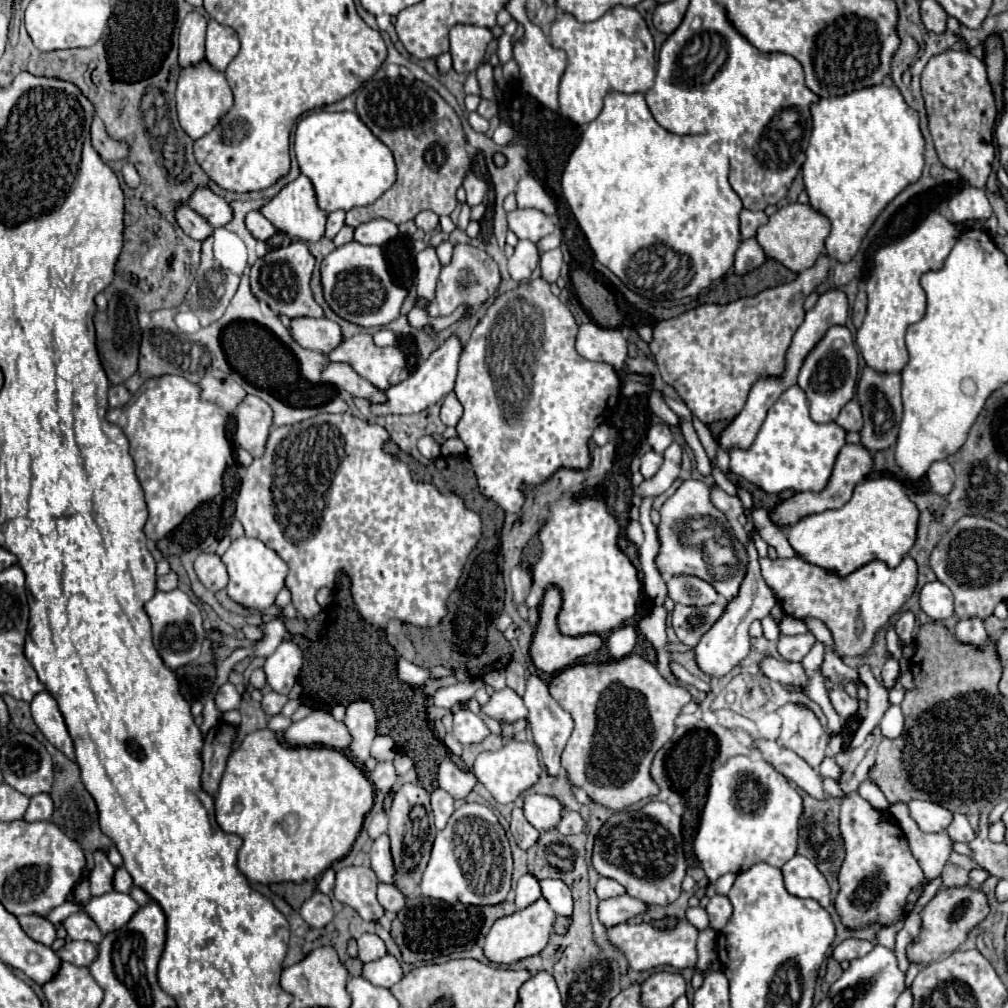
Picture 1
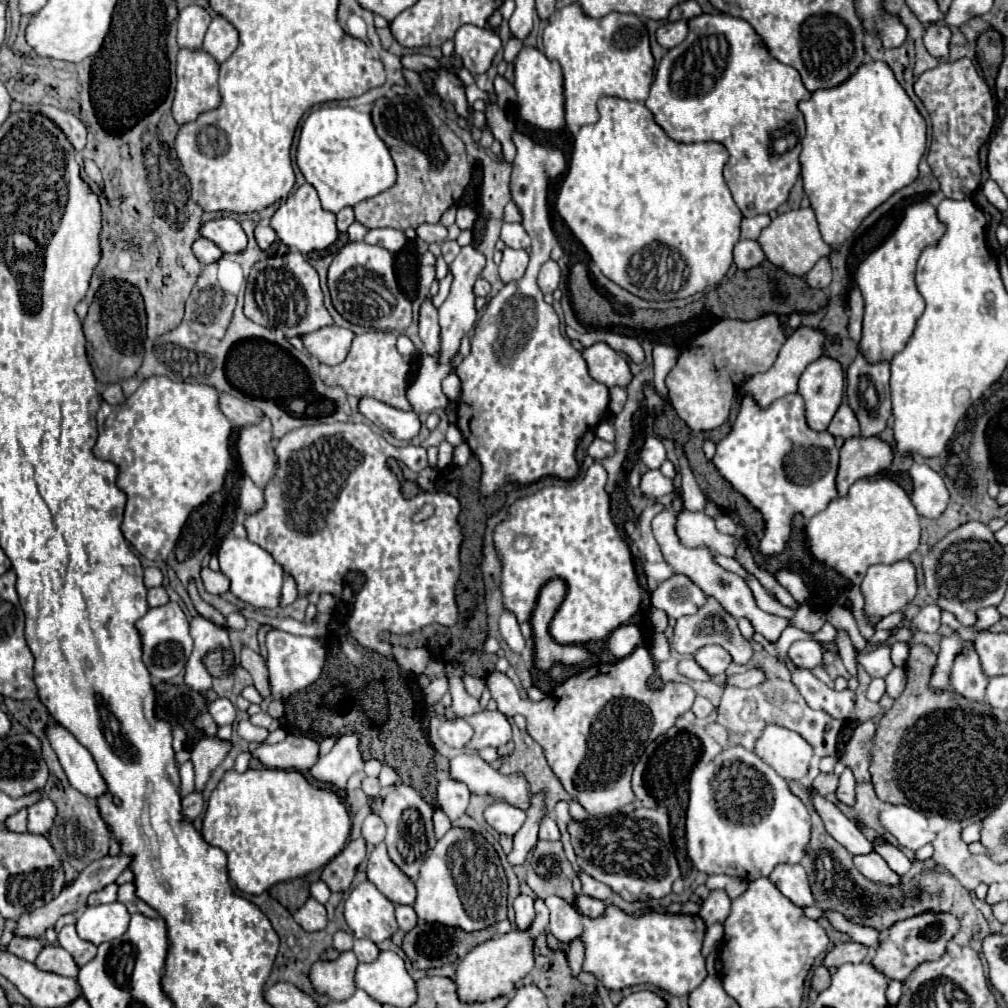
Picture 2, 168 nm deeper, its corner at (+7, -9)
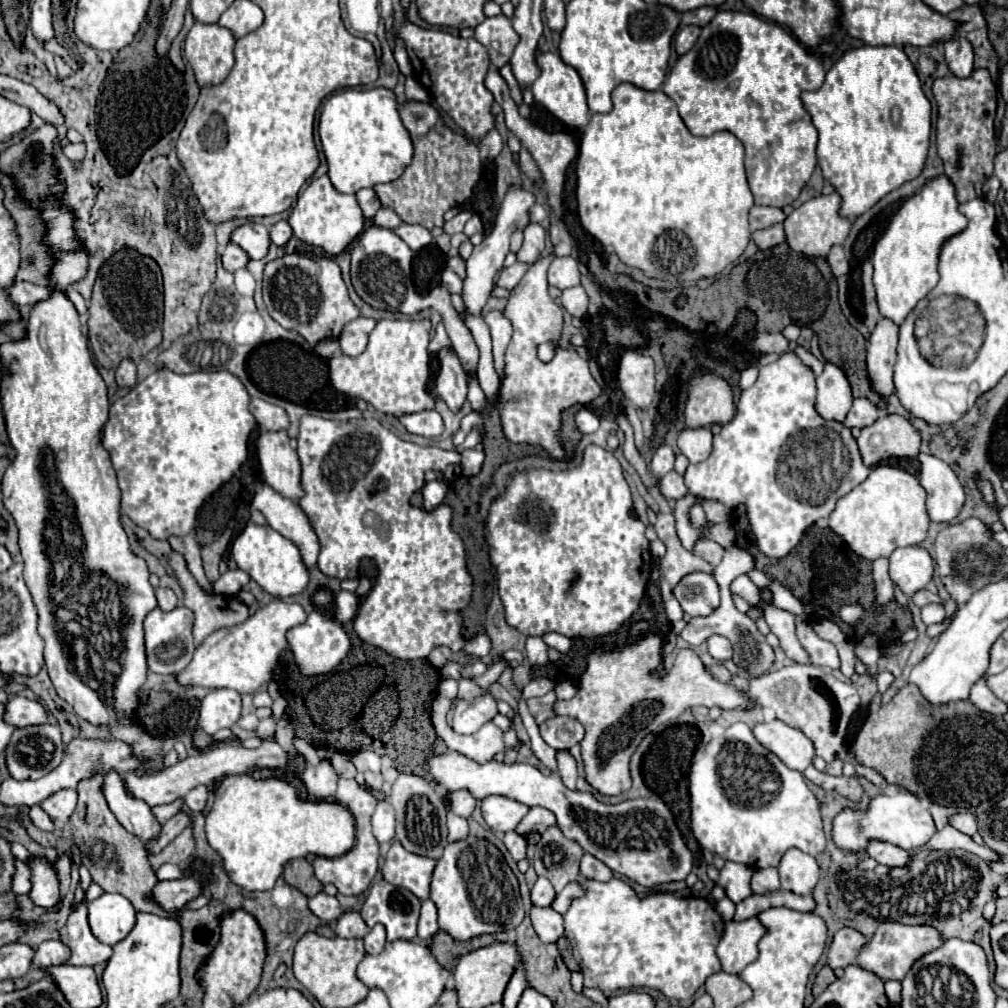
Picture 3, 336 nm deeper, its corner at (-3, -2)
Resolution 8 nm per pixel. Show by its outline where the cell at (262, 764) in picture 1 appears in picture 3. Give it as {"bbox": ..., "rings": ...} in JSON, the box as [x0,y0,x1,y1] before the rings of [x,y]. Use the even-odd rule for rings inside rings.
{"bbox":[205,775,355,891],"rings":[[[251,775],[227,777],[217,789],[215,803],[205,817],[205,831],[209,845],[223,857],[227,875],[233,883],[249,891],[273,889],[281,877],[281,869],[291,859],[315,857],[339,857],[347,853],[355,843],[355,821],[353,815],[337,801],[315,801],[301,795],[301,789],[281,777],[253,779]]]}

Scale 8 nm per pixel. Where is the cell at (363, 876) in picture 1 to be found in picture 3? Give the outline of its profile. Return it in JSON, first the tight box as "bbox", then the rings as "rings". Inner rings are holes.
{"bbox":[361,879,421,941],"rings":[[[379,879],[369,887],[369,895],[361,907],[361,917],[367,927],[377,923],[385,925],[387,941],[411,941],[417,935],[419,907],[421,901],[411,891]]]}

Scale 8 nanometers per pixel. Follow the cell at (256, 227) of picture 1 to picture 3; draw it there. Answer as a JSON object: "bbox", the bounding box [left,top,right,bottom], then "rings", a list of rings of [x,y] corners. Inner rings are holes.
{"bbox":[269,221,293,247],"rings":[[[287,221],[275,223],[275,225],[269,229],[269,233],[271,233],[271,241],[273,241],[275,245],[279,245],[279,247],[283,247],[283,245],[289,241],[289,237],[293,235],[293,231],[291,231],[291,227],[289,227]]]}

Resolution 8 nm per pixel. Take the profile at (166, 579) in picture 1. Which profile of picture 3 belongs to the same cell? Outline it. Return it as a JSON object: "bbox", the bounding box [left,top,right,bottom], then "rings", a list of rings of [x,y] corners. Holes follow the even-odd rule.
{"bbox":[155,587,177,611],"rings":[[[157,587],[155,595],[157,595],[157,601],[159,601],[159,609],[171,611],[171,609],[177,607],[177,595],[173,593],[173,589],[169,589],[169,587]]]}

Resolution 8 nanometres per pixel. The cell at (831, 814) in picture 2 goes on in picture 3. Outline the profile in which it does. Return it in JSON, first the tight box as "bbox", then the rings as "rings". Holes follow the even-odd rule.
{"bbox":[865,841,911,867],"rings":[[[869,841],[865,851],[877,863],[883,863],[883,865],[889,865],[889,867],[899,867],[899,865],[905,865],[905,863],[911,861],[911,857],[905,849],[889,845],[885,841]]]}

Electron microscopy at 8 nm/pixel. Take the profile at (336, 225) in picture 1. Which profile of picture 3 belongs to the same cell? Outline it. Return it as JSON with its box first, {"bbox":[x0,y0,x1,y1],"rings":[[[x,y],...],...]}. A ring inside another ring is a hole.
{"bbox":[355,189,381,219],"rings":[[[361,189],[361,191],[355,193],[355,197],[357,197],[357,203],[361,205],[363,217],[365,217],[365,219],[373,219],[375,213],[379,211],[379,207],[381,207],[375,191],[373,191],[373,189]]]}

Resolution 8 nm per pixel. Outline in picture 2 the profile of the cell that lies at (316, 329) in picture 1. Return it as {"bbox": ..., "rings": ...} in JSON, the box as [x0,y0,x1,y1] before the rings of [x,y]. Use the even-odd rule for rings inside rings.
{"bbox":[301,326,355,366],"rings":[[[327,326],[307,336],[301,336],[307,352],[315,356],[319,362],[329,364],[329,366],[339,364],[347,358],[353,338],[355,334],[351,330],[339,328],[339,326]]]}

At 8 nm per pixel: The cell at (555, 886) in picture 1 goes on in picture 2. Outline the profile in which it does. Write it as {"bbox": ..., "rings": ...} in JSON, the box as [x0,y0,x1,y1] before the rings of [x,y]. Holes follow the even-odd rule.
{"bbox":[545,896,707,996],"rings":[[[559,896],[545,898],[545,904],[551,912],[549,932],[565,944],[581,938],[587,944],[583,972],[593,974],[611,992],[623,990],[627,986],[651,984],[659,990],[669,992],[671,996],[685,996],[707,978],[705,958],[701,954],[707,926],[701,916],[647,912],[635,918],[625,914],[615,904],[605,902],[605,914],[593,920],[579,914]]]}

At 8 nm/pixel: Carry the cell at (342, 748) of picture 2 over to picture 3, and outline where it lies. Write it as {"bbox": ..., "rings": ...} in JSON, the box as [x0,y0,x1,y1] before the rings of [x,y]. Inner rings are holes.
{"bbox":[301,759,339,799],"rings":[[[323,759],[319,765],[307,767],[305,773],[301,775],[301,781],[303,781],[309,797],[325,799],[325,797],[335,795],[339,773],[335,771],[335,767],[327,759]]]}

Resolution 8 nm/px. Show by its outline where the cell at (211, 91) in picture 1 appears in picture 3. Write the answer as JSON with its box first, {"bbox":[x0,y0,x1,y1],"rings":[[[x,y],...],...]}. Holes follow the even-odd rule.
{"bbox":[185,23,235,87],"rings":[[[195,23],[185,37],[185,57],[193,67],[199,87],[219,85],[233,69],[235,39],[219,25]]]}

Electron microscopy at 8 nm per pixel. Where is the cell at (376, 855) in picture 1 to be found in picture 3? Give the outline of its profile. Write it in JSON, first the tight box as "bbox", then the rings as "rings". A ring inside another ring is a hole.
{"bbox":[381,841,435,899],"rings":[[[395,841],[389,847],[381,875],[391,885],[405,887],[419,899],[427,899],[433,867],[435,867],[433,859],[409,853],[399,841]]]}

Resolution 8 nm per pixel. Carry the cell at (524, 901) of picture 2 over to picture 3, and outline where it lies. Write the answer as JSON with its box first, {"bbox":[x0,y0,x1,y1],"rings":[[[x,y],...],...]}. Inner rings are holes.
{"bbox":[531,905,563,943],"rings":[[[533,905],[531,923],[543,943],[553,943],[563,935],[563,917],[551,907]]]}

